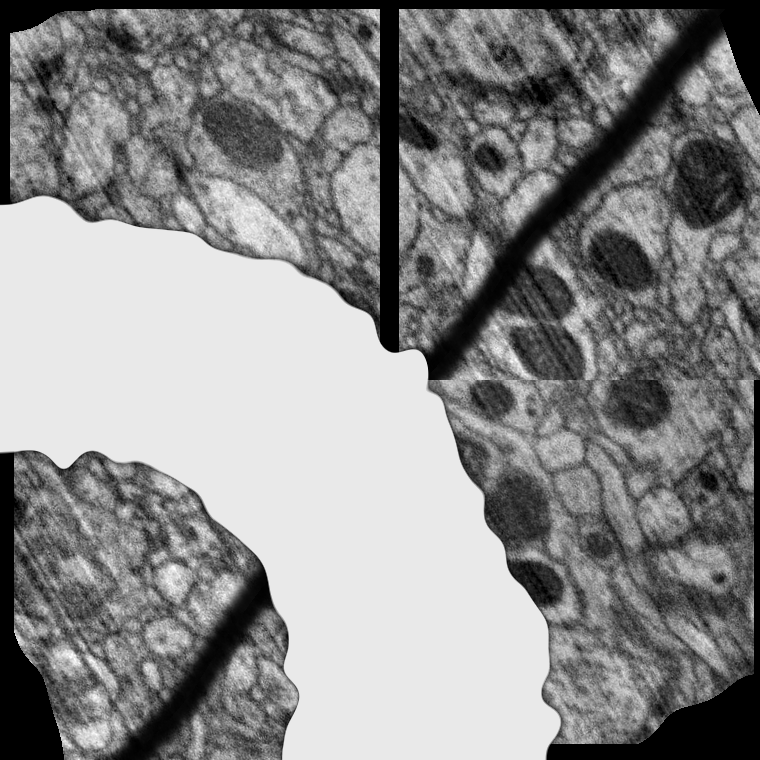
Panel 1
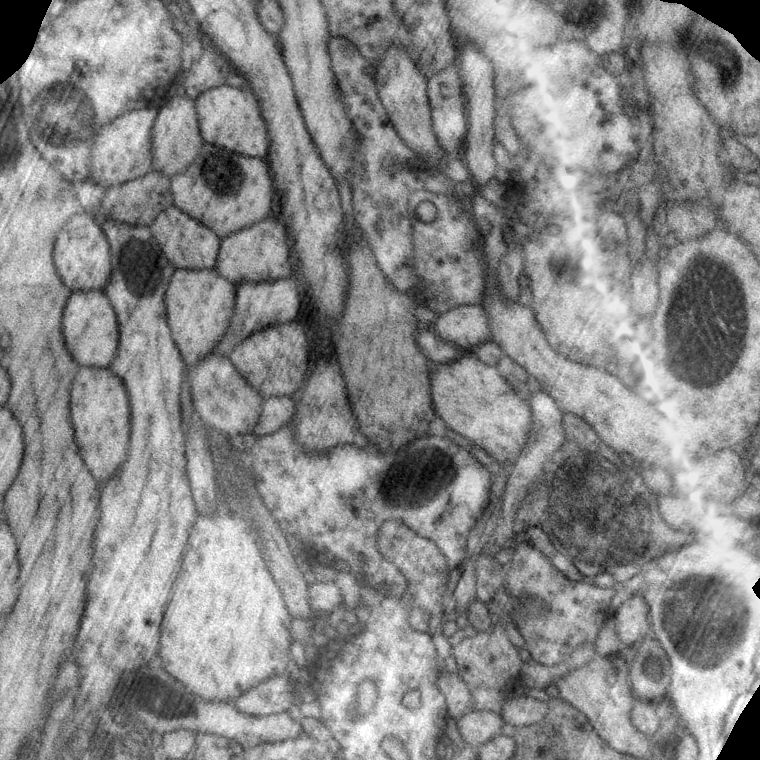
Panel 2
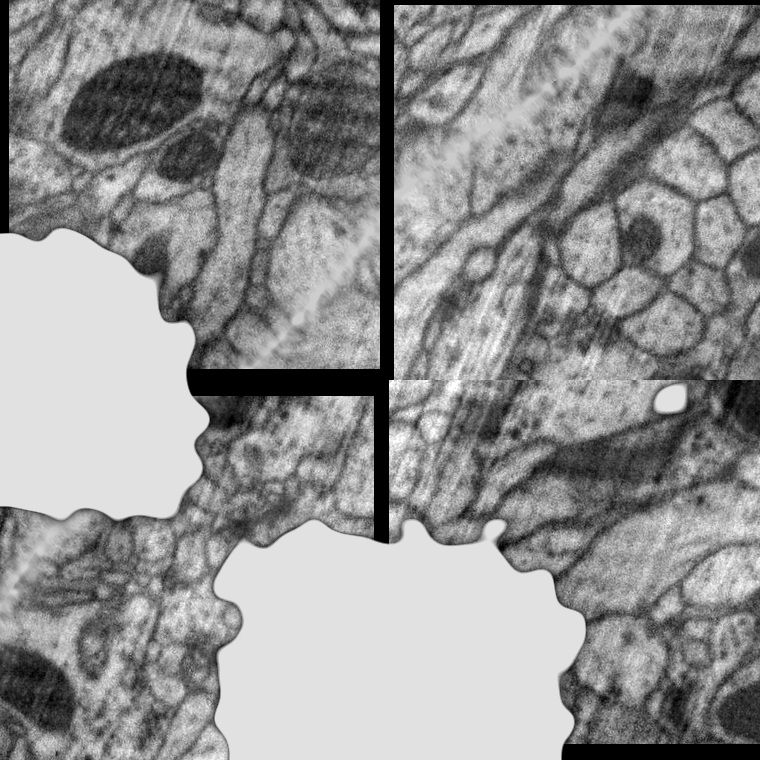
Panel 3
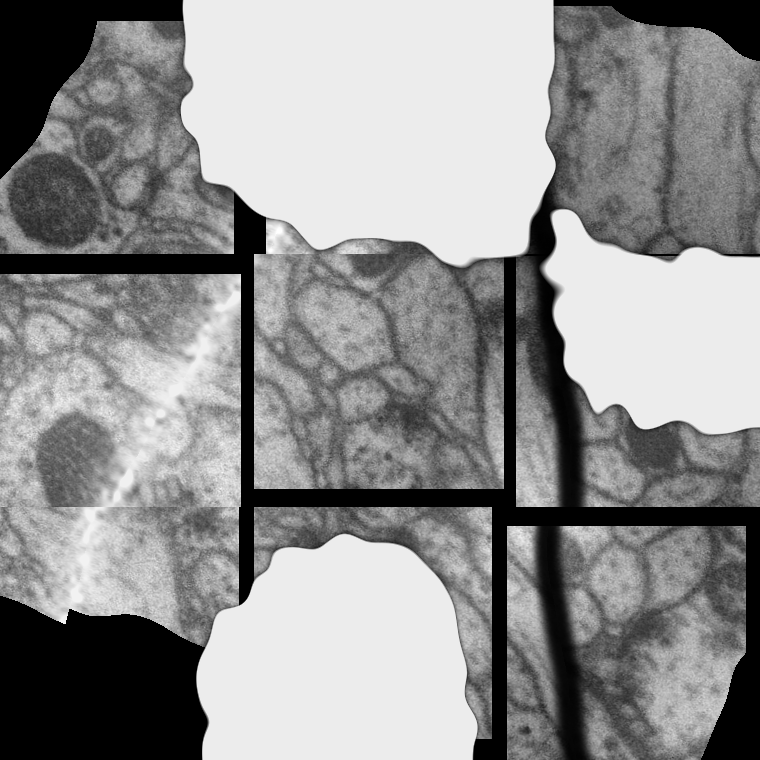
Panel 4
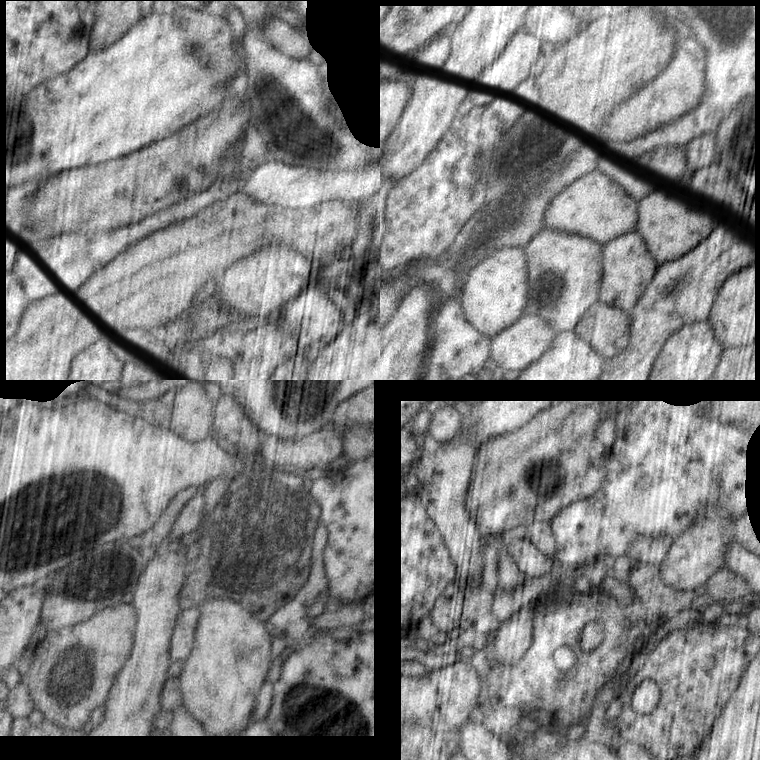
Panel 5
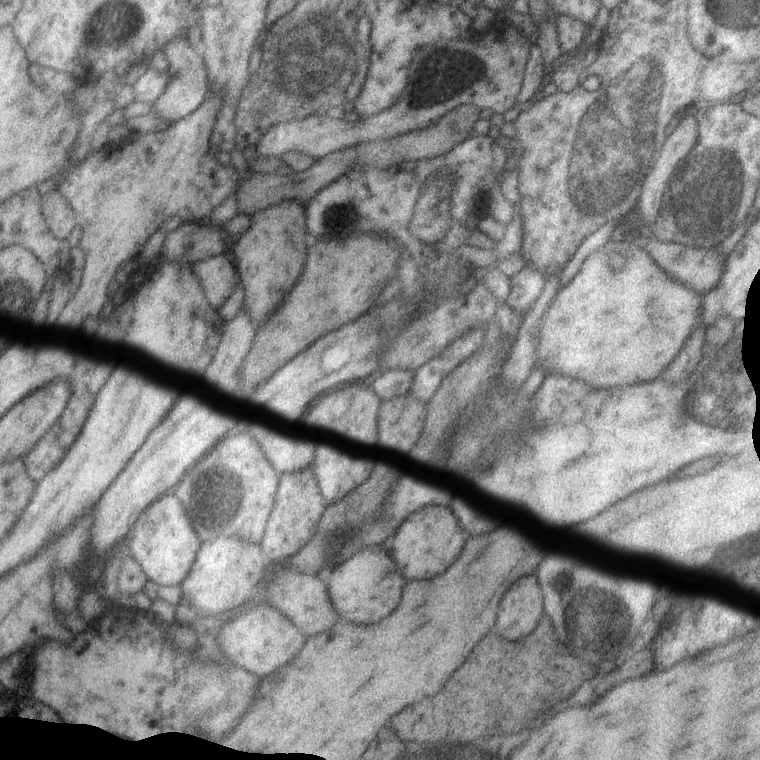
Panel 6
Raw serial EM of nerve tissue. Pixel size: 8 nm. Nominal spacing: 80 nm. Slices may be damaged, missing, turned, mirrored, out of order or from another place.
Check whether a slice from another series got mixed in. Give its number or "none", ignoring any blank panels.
1

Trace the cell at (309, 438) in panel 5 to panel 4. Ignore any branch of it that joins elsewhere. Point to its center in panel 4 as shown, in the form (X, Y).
(131, 182)

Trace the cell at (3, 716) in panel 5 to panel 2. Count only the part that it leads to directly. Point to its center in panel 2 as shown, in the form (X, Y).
(536, 127)

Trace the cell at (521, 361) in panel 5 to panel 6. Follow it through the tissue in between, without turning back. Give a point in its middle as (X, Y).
(224, 572)

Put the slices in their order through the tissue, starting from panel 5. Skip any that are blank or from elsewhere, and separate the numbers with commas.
5, 3, 2, 4, 6

